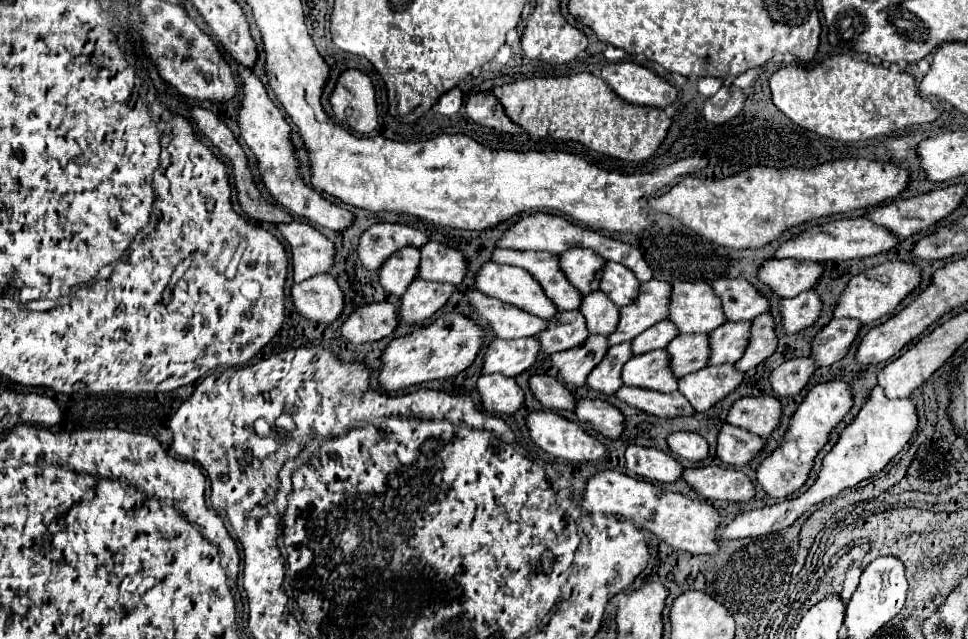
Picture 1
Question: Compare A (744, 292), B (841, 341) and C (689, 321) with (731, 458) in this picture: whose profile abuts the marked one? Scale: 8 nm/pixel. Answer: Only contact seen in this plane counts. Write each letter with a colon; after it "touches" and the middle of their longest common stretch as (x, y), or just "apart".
A: apart
B: apart
C: apart

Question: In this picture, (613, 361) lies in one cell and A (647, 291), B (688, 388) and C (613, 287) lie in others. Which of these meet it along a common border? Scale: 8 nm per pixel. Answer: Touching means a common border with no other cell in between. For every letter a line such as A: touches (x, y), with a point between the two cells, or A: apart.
A: touches (620, 342)
B: apart
C: apart

